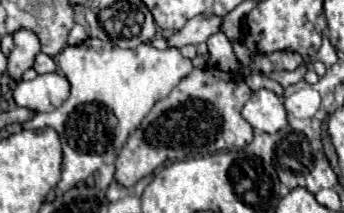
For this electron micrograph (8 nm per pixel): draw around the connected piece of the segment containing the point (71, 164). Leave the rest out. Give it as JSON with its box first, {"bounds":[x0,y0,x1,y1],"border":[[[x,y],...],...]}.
{"bounds":[22,38,194,194],"border":[[[86,38],[78,46],[66,46],[58,54],[58,66],[72,86],[70,98],[60,108],[56,108],[52,112],[46,112],[46,114],[36,112],[22,126],[34,128],[34,130],[48,126],[60,134],[62,152],[64,152],[62,180],[58,182],[60,194],[76,184],[88,184],[88,186],[96,186],[96,188],[106,190],[114,178],[116,154],[120,152],[128,134],[140,126],[140,122],[152,110],[152,104],[164,100],[164,96],[168,96],[168,92],[172,92],[172,88],[176,88],[176,84],[184,76],[188,76],[188,72],[192,72],[192,68],[194,68],[192,62],[188,58],[184,58],[178,48],[158,50],[152,44],[140,44],[134,50],[122,50],[116,46],[104,46],[98,38]]]}

